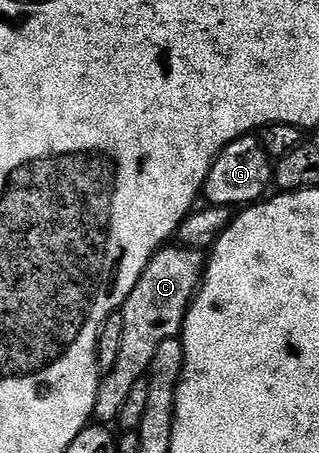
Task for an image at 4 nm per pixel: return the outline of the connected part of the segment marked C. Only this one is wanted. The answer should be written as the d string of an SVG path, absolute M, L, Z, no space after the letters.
M166 244L153 255L119 311L125 322L123 344L119 344L119 357L110 370L104 371L97 388L93 418L98 423L116 423L127 395L131 393L131 388L135 388L135 380L146 377L159 344L178 337L184 331L189 303L201 289L206 261L202 251L190 250L180 244Z

